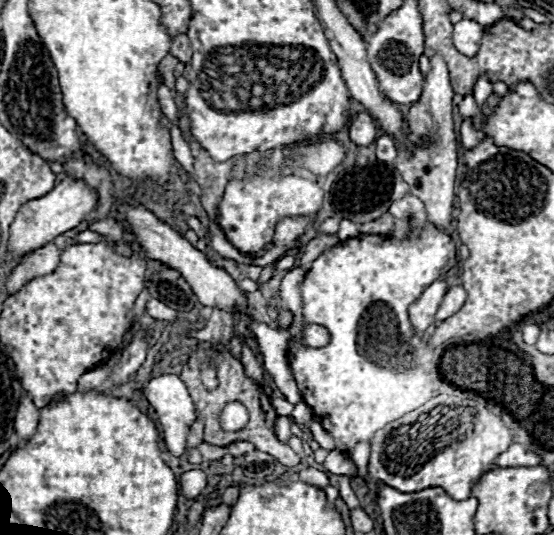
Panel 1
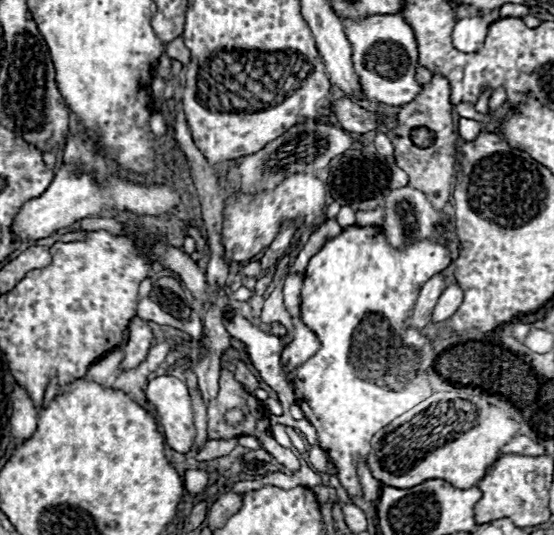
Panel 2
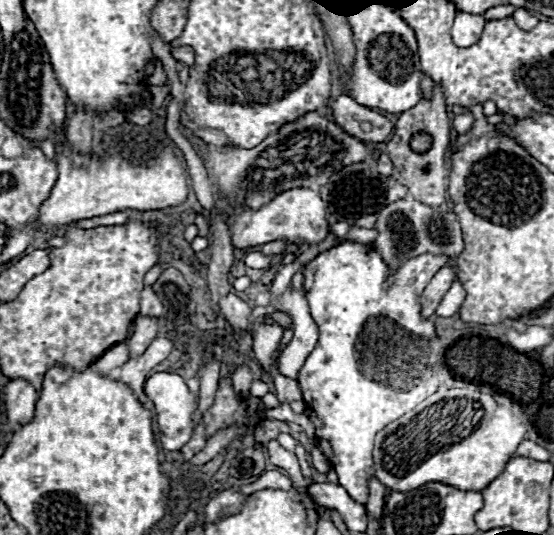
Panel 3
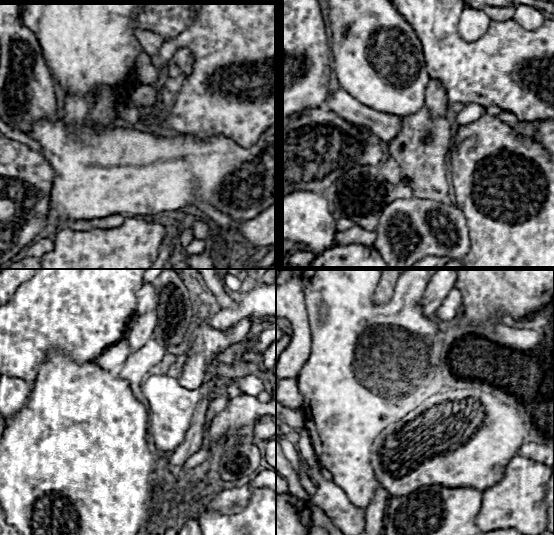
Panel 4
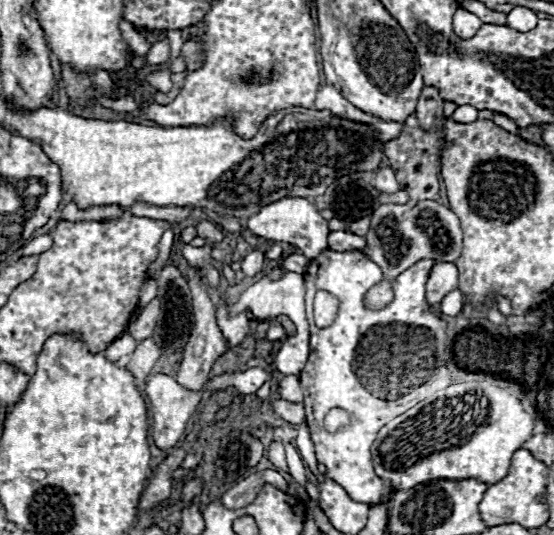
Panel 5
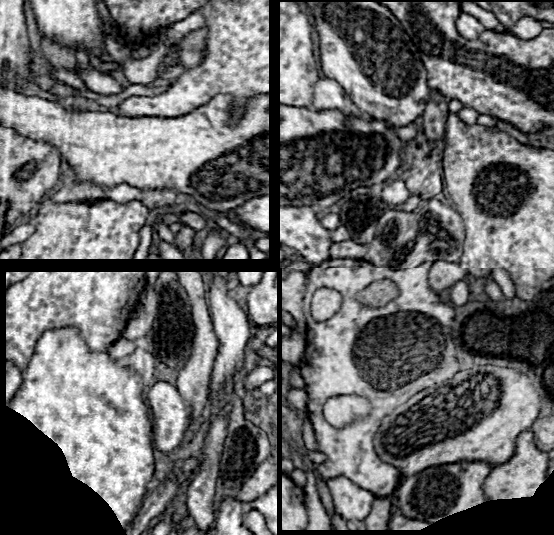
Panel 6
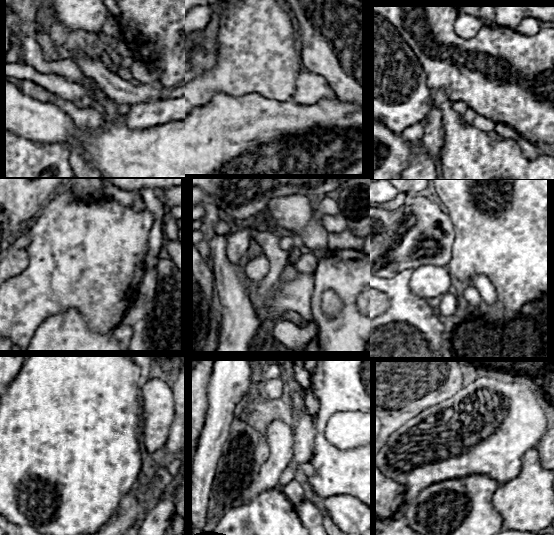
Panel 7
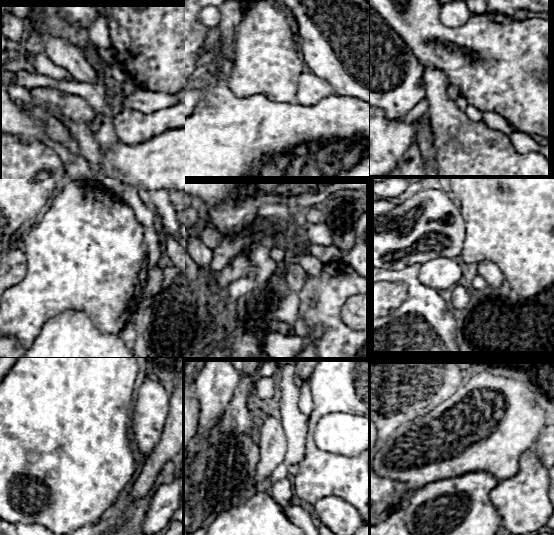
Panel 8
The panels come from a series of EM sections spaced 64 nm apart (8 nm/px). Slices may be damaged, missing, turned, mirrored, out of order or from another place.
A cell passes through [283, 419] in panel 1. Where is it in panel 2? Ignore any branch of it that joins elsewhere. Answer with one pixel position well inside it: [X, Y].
[279, 433]

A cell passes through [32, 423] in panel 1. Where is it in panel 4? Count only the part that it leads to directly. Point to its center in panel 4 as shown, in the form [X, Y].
[12, 395]

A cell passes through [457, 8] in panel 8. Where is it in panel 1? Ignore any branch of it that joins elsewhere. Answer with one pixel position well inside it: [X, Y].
[468, 34]

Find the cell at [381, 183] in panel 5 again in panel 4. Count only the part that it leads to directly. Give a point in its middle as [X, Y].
[391, 170]

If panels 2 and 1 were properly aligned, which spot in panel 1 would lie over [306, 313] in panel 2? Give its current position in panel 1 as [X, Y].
[311, 306]

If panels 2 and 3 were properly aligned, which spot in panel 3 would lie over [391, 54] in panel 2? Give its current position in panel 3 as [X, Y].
[397, 50]

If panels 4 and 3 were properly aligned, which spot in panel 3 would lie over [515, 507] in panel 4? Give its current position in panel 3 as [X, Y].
[516, 504]

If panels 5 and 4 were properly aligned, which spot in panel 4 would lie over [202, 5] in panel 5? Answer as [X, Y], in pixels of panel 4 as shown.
[198, 9]

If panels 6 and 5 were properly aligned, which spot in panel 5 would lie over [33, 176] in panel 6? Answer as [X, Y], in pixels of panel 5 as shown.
[43, 190]

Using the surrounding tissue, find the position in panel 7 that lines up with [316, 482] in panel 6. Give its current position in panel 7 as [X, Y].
[315, 498]

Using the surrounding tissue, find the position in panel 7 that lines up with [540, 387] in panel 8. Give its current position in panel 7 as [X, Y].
[545, 386]

